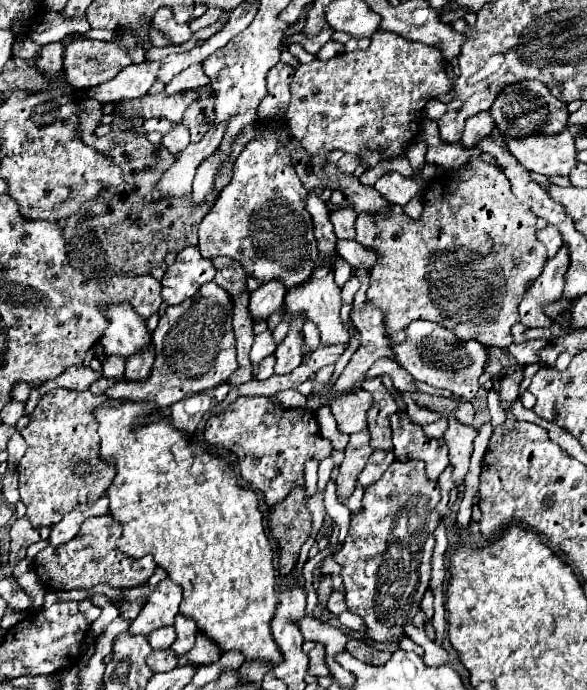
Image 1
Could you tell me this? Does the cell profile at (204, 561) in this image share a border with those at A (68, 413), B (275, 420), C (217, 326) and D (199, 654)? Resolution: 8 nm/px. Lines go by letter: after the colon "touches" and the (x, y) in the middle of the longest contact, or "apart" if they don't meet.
A: touches (99, 444)
B: touches (253, 489)
C: touches (138, 401)
D: touches (211, 642)

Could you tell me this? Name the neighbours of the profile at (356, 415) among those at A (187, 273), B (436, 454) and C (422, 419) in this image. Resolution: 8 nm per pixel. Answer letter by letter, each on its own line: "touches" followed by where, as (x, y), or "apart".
A: apart
B: apart
C: apart

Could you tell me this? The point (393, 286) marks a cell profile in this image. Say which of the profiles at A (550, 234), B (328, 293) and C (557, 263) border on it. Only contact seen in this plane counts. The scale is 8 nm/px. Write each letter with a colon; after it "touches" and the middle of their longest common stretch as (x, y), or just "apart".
A: touches (541, 243)
B: apart
C: touches (519, 304)

